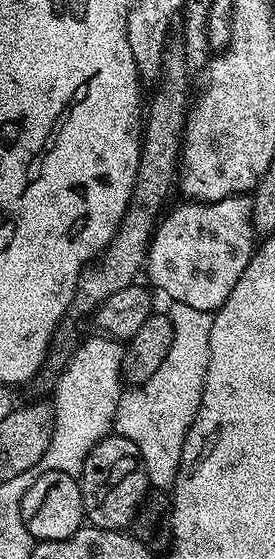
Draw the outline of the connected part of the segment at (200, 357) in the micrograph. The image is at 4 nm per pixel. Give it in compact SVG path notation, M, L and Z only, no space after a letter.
M177 304L176 309L169 312L170 322L174 324L174 344L168 349L160 369L148 377L148 381L137 384L121 396L115 411L113 430L120 436L132 441L139 449L146 476L153 488L169 490L173 488L178 475L179 463L183 455L184 437L196 417L196 409L200 409L200 401L204 393L204 381L208 373L208 357L210 356L210 334L214 324L214 316L209 311L197 311L192 305Z

